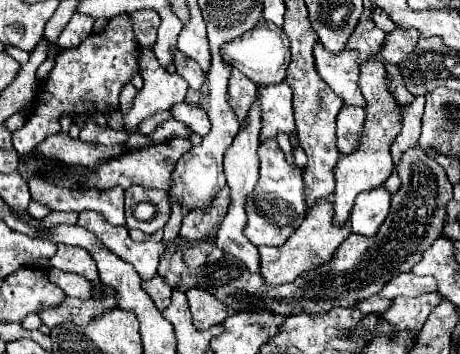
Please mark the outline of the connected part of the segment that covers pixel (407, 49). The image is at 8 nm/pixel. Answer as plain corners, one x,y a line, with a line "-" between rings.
395,29
385,39
385,45
381,49
383,59
387,59
393,65
403,63
407,59
407,55
413,53
413,47
417,45
419,37
421,37
419,31
413,31
413,29

